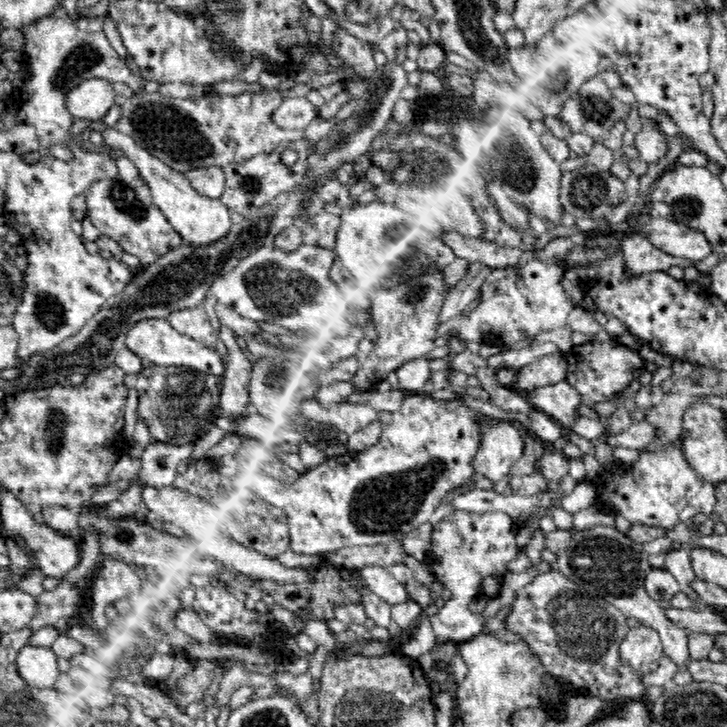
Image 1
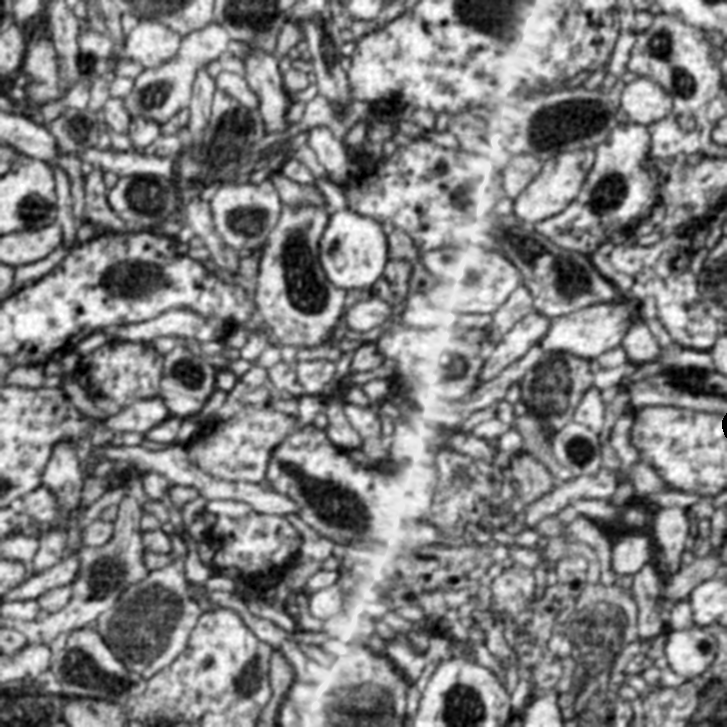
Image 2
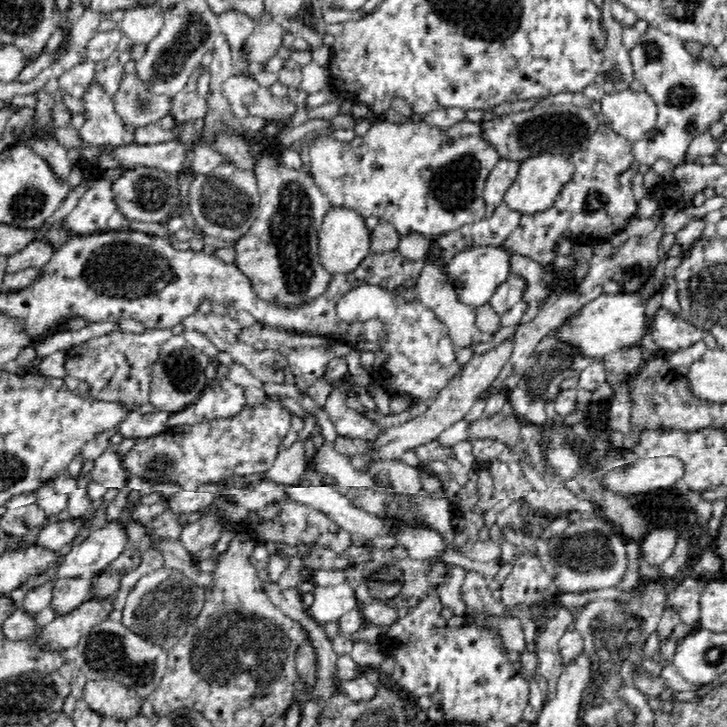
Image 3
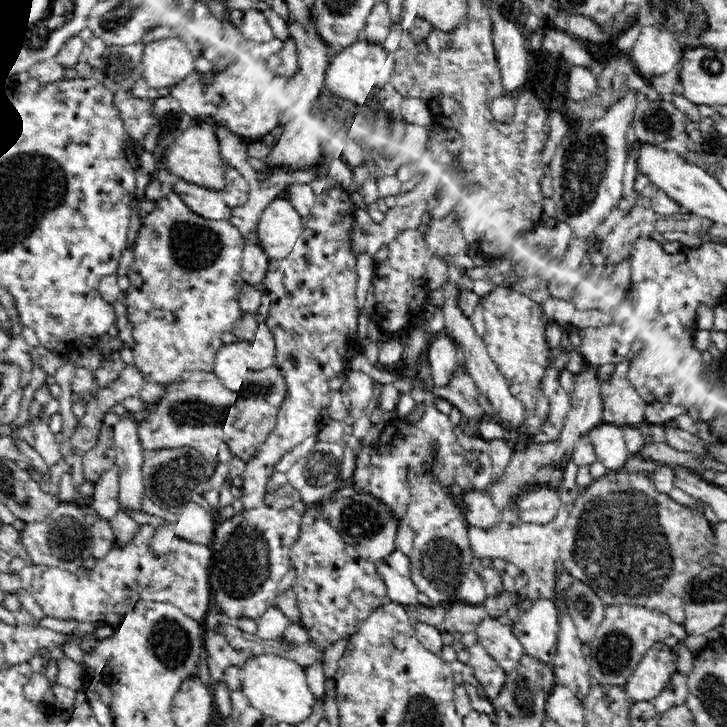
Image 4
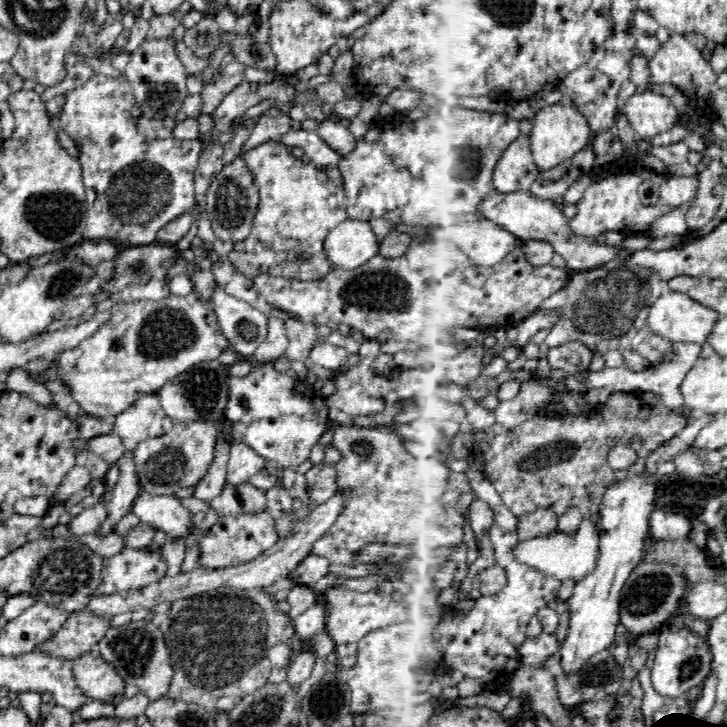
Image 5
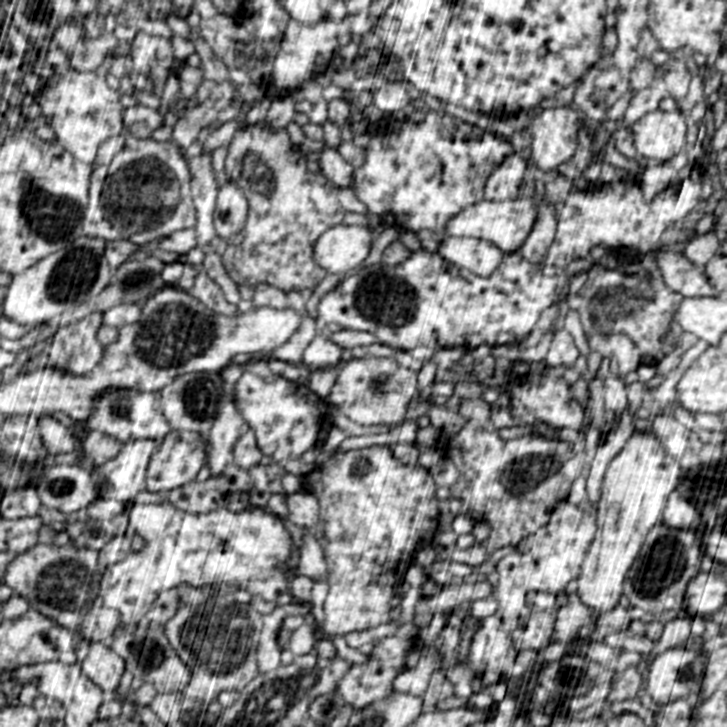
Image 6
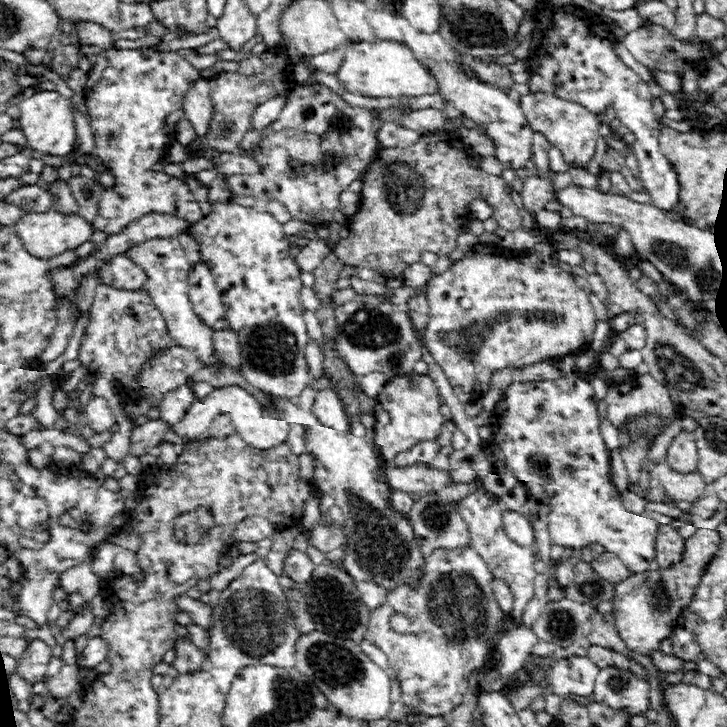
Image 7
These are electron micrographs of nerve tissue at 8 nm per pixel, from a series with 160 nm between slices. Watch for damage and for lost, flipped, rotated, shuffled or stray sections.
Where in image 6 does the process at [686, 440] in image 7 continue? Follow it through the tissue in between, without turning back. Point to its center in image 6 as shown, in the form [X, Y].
[149, 657]

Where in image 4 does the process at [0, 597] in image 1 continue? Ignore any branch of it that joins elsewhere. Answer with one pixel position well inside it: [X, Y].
[657, 50]

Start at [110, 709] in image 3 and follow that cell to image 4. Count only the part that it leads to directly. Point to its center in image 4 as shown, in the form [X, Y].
[648, 681]

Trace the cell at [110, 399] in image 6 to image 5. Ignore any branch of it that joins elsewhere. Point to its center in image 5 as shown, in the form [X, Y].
[145, 420]

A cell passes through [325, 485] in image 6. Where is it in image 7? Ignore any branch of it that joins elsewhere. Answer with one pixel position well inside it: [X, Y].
[497, 308]

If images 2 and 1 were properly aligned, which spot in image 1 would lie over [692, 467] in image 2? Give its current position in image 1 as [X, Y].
[41, 471]

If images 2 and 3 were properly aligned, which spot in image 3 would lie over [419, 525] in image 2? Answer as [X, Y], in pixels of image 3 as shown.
[434, 533]

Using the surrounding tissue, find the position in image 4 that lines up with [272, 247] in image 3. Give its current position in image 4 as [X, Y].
[246, 413]

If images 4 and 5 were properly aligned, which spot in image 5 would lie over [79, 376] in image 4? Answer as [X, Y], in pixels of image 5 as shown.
[322, 87]

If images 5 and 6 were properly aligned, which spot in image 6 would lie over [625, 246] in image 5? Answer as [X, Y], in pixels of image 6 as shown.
[622, 263]

